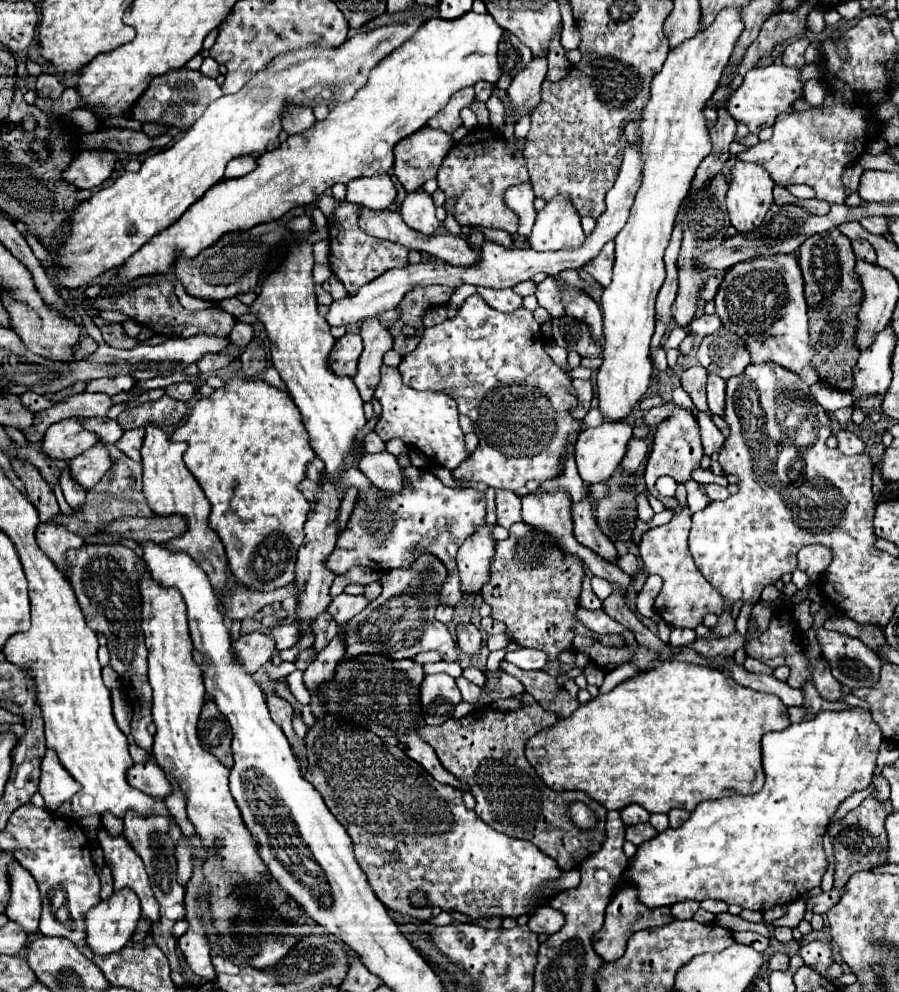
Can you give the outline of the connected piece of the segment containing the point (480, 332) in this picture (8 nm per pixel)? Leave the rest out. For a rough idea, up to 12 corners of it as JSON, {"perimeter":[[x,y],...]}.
{"perimeter":[[475,293],[401,361],[455,399],[475,453],[455,479],[523,497],[581,421],[519,307]]}

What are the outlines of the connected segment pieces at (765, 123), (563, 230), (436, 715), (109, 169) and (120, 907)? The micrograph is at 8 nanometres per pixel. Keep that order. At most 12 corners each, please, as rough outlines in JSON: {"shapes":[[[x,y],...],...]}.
{"shapes":[[[753,67],[727,111],[751,133],[803,97],[801,71]],[[557,195],[537,211],[529,247],[559,251],[585,241],[579,213]],[[427,675],[421,711],[427,725],[441,725],[461,703],[449,675]],[[81,151],[61,173],[93,189],[113,173],[113,153]],[[129,889],[89,909],[85,943],[111,955],[131,941],[141,906]]]}

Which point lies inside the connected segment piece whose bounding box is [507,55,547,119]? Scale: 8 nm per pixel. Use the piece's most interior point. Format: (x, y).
(525, 90)

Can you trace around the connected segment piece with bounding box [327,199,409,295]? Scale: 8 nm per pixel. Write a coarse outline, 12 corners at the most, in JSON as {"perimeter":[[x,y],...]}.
{"perimeter":[[339,201],[329,221],[329,267],[355,295],[409,249],[365,235],[359,205]]}

